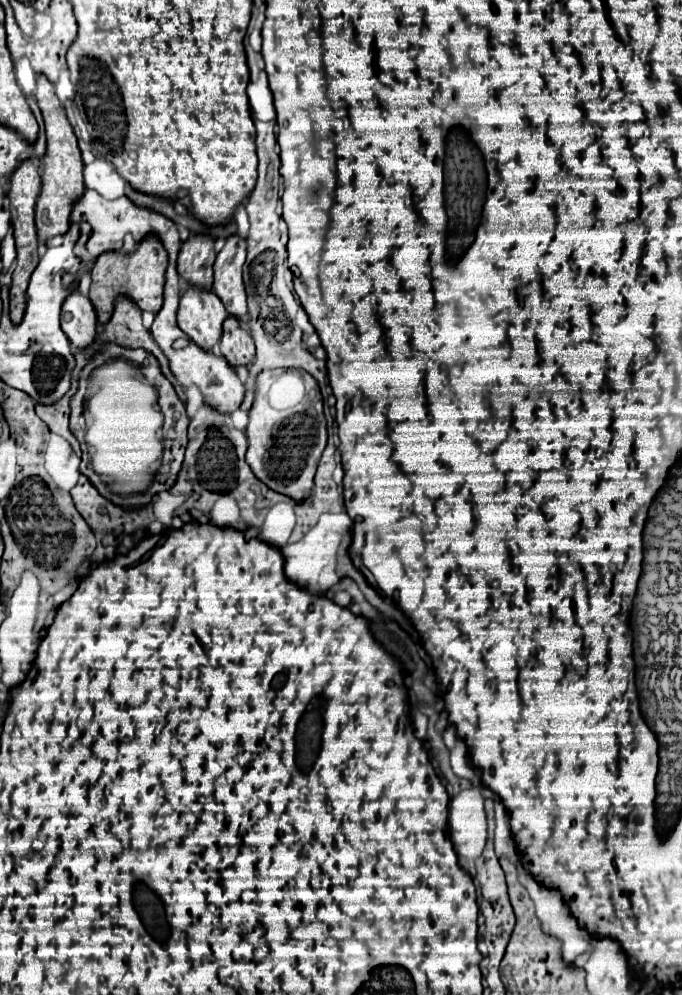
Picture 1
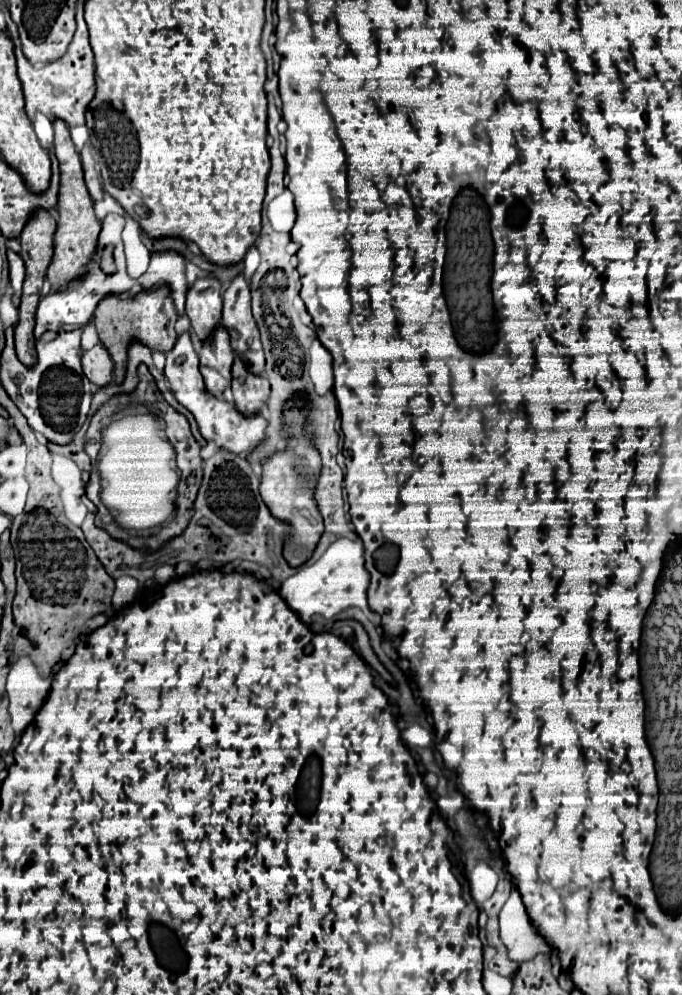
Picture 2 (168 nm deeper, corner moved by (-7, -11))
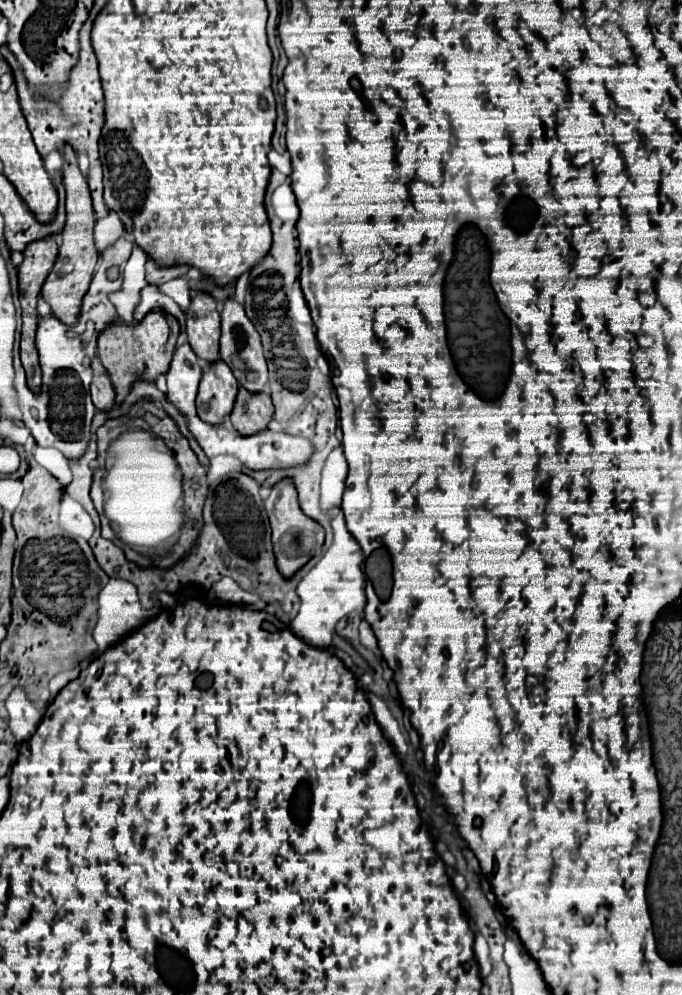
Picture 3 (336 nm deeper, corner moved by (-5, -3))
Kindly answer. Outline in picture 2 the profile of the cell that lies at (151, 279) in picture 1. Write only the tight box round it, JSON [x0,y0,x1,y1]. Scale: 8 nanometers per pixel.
[95,285,177,385]

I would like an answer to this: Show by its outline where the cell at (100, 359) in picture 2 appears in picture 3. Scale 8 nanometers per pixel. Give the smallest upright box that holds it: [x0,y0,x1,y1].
[91,369,115,409]

